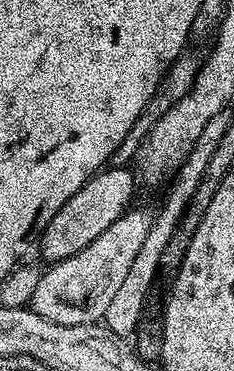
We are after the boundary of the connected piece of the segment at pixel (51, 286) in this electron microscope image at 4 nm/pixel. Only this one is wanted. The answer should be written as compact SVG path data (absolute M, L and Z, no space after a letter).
M135 205L79 253L49 265L43 271L28 306L34 313L57 325L84 325L101 321L144 244L156 214L154 206Z

